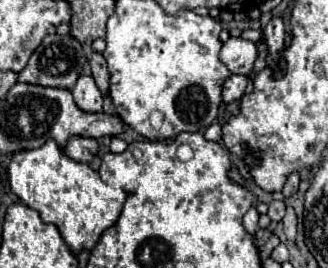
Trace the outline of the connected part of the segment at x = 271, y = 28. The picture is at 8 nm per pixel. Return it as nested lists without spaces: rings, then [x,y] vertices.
[[[272,16],[270,22],[266,24],[264,28],[264,40],[270,48],[270,54],[268,54],[268,66],[276,66],[278,62],[278,54],[280,50],[284,48],[284,38],[286,38],[286,28],[284,28],[284,22],[280,16]]]

